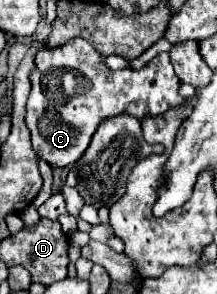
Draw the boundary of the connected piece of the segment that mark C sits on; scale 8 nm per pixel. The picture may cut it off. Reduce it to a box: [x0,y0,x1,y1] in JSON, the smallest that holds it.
[25,38,179,168]

